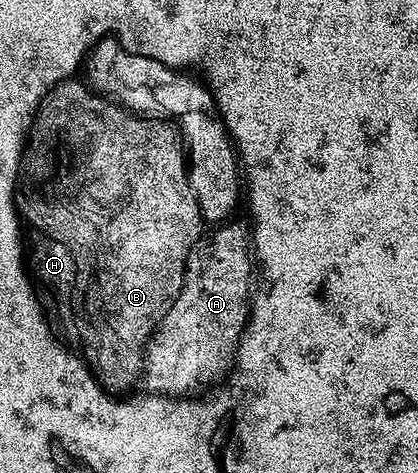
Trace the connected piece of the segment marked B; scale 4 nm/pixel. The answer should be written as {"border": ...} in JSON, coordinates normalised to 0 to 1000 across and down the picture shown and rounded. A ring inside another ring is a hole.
{"border":[[[170,163],[139,175],[127,190],[110,201],[100,211],[98,224],[91,226],[91,237],[81,245],[81,262],[72,268],[72,281],[62,298],[62,317],[53,321],[53,357],[43,366],[43,400],[38,406],[38,429],[48,440],[48,455],[65,474],[74,469],[91,471],[103,486],[117,488],[120,497],[134,505],[146,505],[158,514],[158,493],[177,493],[167,497],[172,505],[172,531],[184,539],[187,564],[196,564],[194,588],[184,588],[184,596],[175,605],[175,624],[170,628],[172,645],[177,647],[177,687],[187,700],[187,721],[191,727],[191,744],[201,761],[203,774],[213,776],[225,799],[232,801],[237,814],[249,827],[261,827],[266,835],[282,839],[294,831],[311,831],[333,816],[335,803],[342,799],[344,761],[349,759],[349,725],[359,719],[359,710],[368,706],[371,696],[364,691],[371,674],[380,674],[388,655],[395,655],[395,645],[407,634],[407,626],[416,624],[416,613],[426,607],[428,584],[433,571],[435,541],[445,533],[450,510],[464,490],[464,476],[481,463],[481,446],[471,431],[469,414],[445,408],[440,400],[440,383],[435,374],[435,345],[431,345],[431,328],[426,315],[426,294],[419,292],[414,277],[404,268],[378,268],[378,260],[330,260],[330,252],[311,252],[311,243],[292,243],[292,235],[273,233],[273,226],[254,226],[254,218],[244,218],[244,209],[230,207],[222,182],[201,178],[187,169],[187,163]],[[316,387],[325,387],[325,408],[354,408],[359,433],[364,442],[373,442],[373,416],[378,416],[378,433],[397,433],[397,450],[392,463],[397,471],[383,471],[383,455],[378,455],[378,471],[368,471],[364,459],[364,488],[349,505],[349,497],[340,497],[335,510],[335,488],[330,484],[311,484],[311,444],[301,440],[316,416]],[[187,425],[215,425],[211,438],[191,433]],[[383,476],[397,476],[397,488],[383,488]]]}

